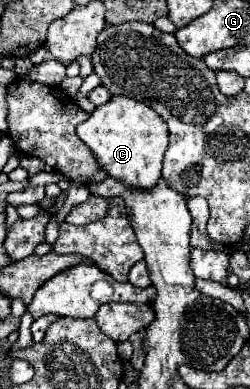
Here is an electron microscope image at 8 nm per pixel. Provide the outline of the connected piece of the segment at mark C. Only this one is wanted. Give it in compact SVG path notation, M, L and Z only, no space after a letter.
M111 97L107 105L97 107L91 117L77 125L79 139L91 149L99 167L113 179L131 189L151 189L161 179L161 163L169 145L165 121L145 103L127 97Z

